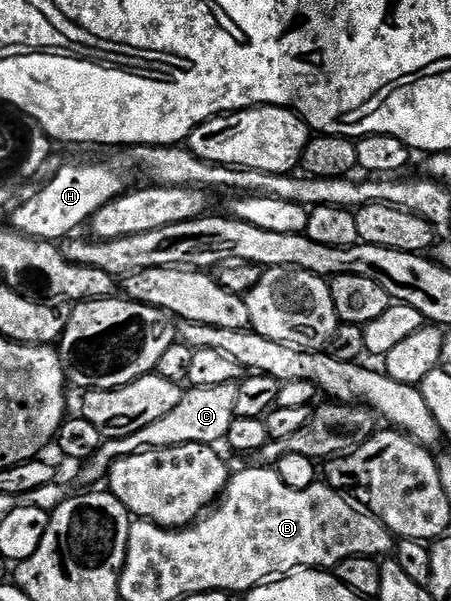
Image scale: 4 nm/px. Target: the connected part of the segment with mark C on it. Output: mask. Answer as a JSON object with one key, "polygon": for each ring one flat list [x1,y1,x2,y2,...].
{"polygon":[[217,384,216,386,197,386,184,389,181,404,169,412,169,416,161,416,161,420,153,420,149,428,141,428,141,432,133,432,124,438,109,438,104,441,92,458,82,463,83,478,91,484,99,484,106,479,113,463,119,458,135,454,139,450,156,450,166,446,180,446,181,444,219,444,224,441,229,432,229,424,233,424,235,409,237,408,237,385]]}

